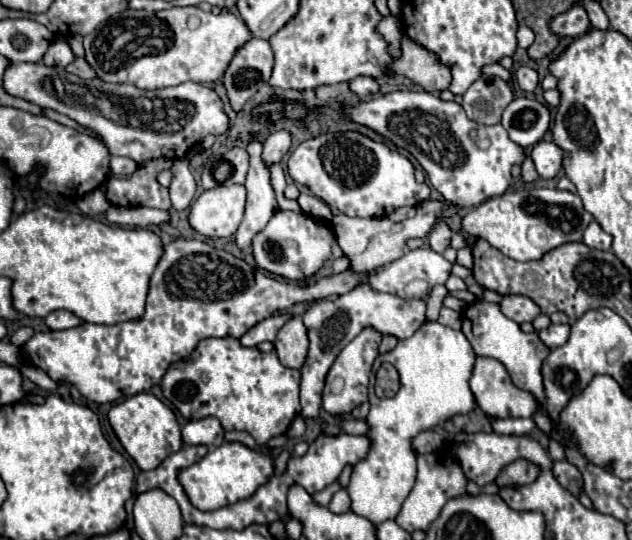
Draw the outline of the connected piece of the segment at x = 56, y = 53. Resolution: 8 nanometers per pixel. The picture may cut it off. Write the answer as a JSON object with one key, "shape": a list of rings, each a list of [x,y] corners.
{"shape":[[[62,40],[52,42],[50,48],[48,48],[48,52],[46,52],[46,56],[44,56],[44,64],[64,68],[70,62],[74,62],[74,52],[70,50],[70,46],[66,42],[62,42]]]}

